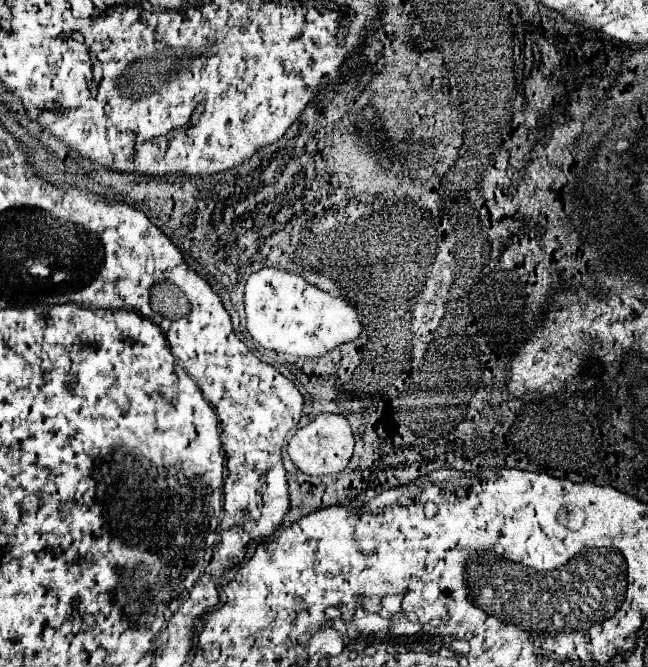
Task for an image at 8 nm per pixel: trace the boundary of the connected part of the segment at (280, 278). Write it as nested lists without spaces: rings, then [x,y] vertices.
[[[262,268],[248,276],[244,310],[248,332],[256,342],[264,348],[304,358],[322,356],[338,344],[358,338],[360,334],[358,314],[348,300],[334,298],[302,278],[276,268]]]

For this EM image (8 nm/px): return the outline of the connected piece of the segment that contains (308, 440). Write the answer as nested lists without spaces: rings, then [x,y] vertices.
[[[318,414],[310,424],[296,430],[296,434],[288,442],[288,454],[292,462],[310,476],[324,476],[330,472],[340,472],[346,468],[350,456],[352,456],[354,436],[350,430],[350,424],[340,414]]]

